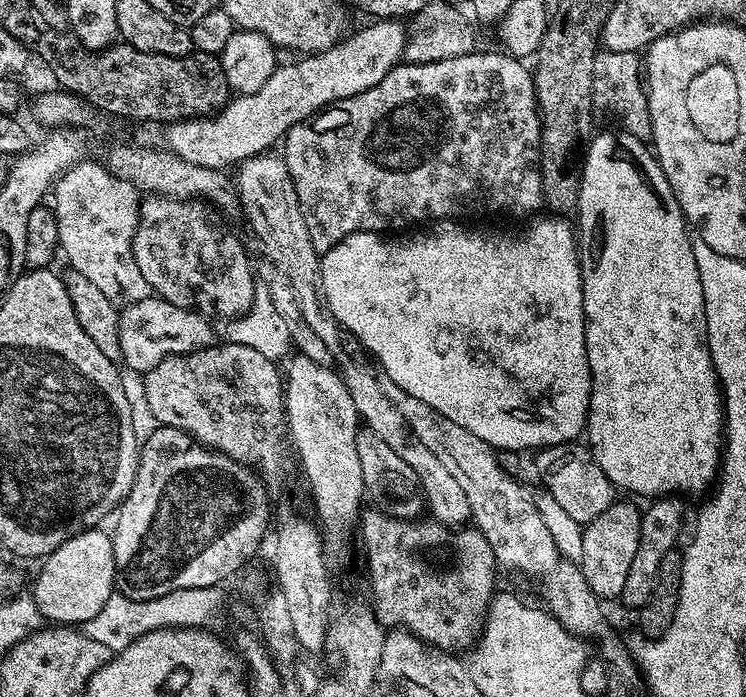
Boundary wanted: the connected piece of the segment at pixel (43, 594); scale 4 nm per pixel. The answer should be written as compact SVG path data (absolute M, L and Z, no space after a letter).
M100 528L88 529L71 536L43 559L32 590L41 617L58 626L83 626L102 610L116 590L118 573L114 562L111 535Z

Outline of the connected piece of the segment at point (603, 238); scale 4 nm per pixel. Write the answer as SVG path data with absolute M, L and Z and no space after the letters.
M623 130L597 131L593 135L582 157L579 216L578 255L580 277L584 283L584 337L586 358L592 375L586 443L592 449L592 457L598 462L598 466L602 466L606 478L610 478L610 482L623 491L625 488L640 496L656 496L652 498L667 497L664 496L667 492L707 493L715 485L720 471L720 454L724 443L724 397L720 394L720 379L716 376L714 362L710 358L706 334L706 302L702 298L702 278L698 274L698 262L694 262L690 225L684 218L678 198L662 166L657 162L653 149L645 141Z

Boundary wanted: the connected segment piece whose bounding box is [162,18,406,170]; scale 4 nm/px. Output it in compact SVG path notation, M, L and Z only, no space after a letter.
M380 18L369 28L353 31L333 48L293 59L296 60L293 64L281 63L274 74L266 78L262 90L245 96L233 95L215 115L169 123L163 129L163 147L178 154L178 158L186 158L186 162L221 170L231 169L251 156L267 153L271 149L268 147L279 145L295 124L310 119L329 104L337 104L339 100L362 94L362 90L370 90L370 86L378 86L378 82L401 63L406 28L404 32L400 24L403 23L396 18Z

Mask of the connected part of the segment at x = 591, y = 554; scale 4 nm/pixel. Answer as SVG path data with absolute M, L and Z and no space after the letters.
M628 498L617 499L610 510L602 510L598 518L583 525L580 541L582 542L582 558L578 561L580 573L586 578L586 586L601 602L616 600L622 594L622 586L626 586L626 574L630 574L630 562L634 562L634 554L638 551L640 537L641 509L635 508Z

